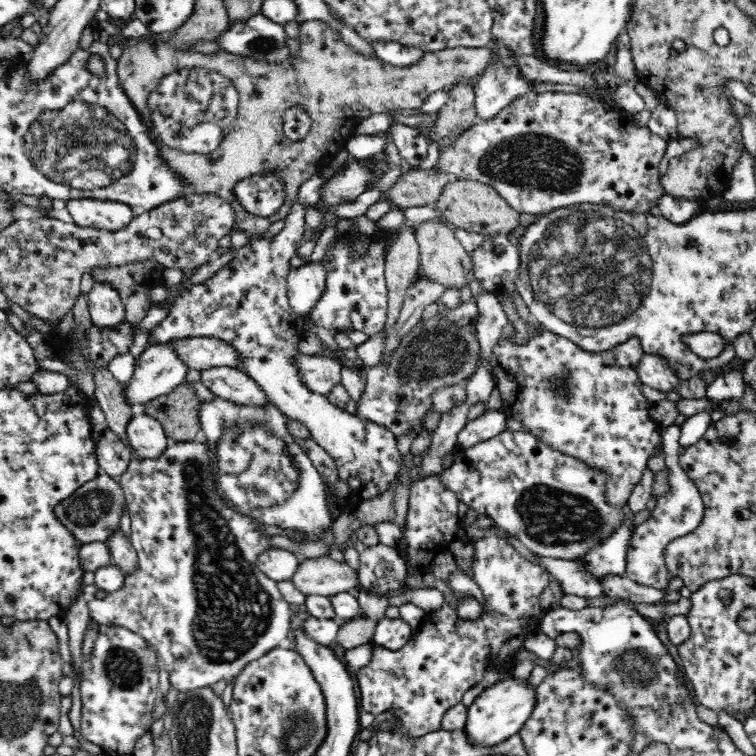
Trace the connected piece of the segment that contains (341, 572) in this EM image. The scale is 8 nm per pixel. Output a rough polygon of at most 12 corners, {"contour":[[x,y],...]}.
{"contour":[[325,555],[302,560],[302,594],[332,596],[360,585],[358,572]]}

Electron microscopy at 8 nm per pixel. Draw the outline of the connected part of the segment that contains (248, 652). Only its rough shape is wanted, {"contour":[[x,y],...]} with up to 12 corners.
{"contour":[[207,442],[116,479],[137,569],[87,602],[178,692],[291,635]]}

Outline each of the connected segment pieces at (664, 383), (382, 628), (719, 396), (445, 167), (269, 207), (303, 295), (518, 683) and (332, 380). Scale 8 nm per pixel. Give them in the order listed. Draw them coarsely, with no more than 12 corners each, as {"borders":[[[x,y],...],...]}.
{"borders":[[[644,353],[636,366],[643,385],[665,393],[682,382],[667,360]],[[401,617],[377,622],[372,642],[400,650],[413,633]],[[742,361],[722,371],[707,388],[714,403],[742,399]],[[548,90],[478,119],[436,171],[519,213],[638,213],[668,142]],[[275,170],[236,182],[233,202],[278,215],[285,188]],[[326,260],[291,268],[287,298],[299,316],[321,300]],[[504,678],[468,707],[471,744],[520,733],[536,706],[527,680]],[[296,354],[300,379],[319,395],[342,385],[342,364]]]}

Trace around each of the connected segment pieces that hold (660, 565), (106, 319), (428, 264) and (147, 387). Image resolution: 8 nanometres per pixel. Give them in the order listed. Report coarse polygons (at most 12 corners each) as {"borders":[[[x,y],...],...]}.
{"borders":[[[681,426],[660,430],[670,492],[634,529],[625,575],[668,590],[667,544],[702,522],[704,503],[678,460]],[[96,283],[87,294],[91,320],[112,331],[126,320],[118,291]],[[452,227],[413,228],[421,275],[444,289],[474,281],[469,253]],[[173,342],[147,345],[135,360],[128,405],[171,394],[190,370]]]}

